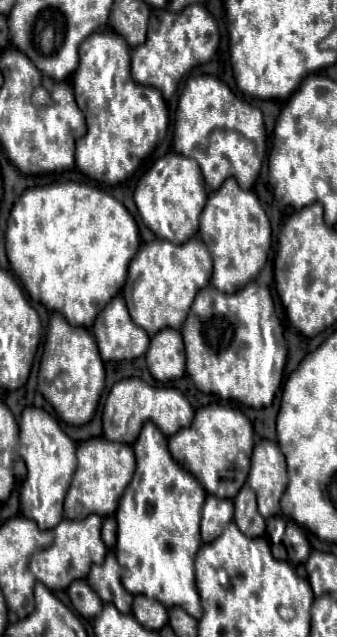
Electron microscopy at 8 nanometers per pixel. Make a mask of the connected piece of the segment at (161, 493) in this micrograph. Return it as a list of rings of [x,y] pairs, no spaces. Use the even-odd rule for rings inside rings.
[[[144,424],[138,440],[134,442],[134,454],[136,454],[136,474],[132,482],[128,484],[120,506],[116,510],[118,520],[118,542],[116,542],[116,558],[122,566],[122,584],[130,594],[144,594],[148,598],[160,600],[164,606],[180,606],[190,616],[200,618],[202,606],[200,596],[196,590],[194,580],[194,558],[200,548],[200,512],[206,500],[206,492],[200,486],[200,482],[186,472],[182,466],[178,466],[170,452],[166,436],[152,424]]]

